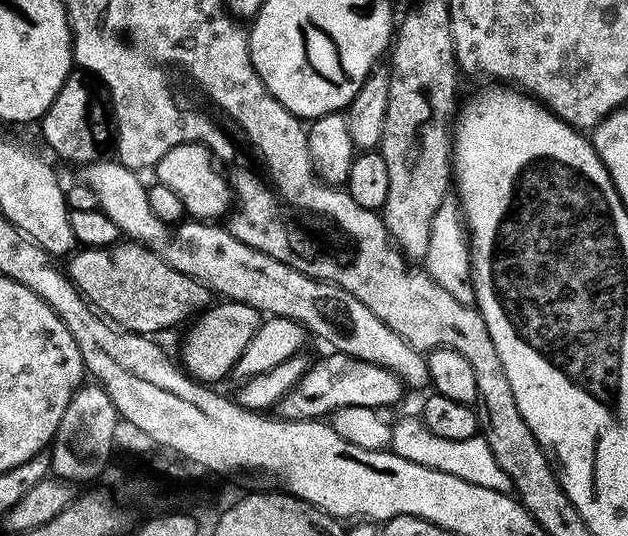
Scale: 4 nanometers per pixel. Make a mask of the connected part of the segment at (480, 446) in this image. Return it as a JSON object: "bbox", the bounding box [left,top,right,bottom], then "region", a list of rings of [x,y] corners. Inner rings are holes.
{"bbox":[389,416,512,493],"region":[[[417,416],[406,417],[403,421],[394,421],[390,430],[389,448],[396,455],[408,459],[412,463],[420,463],[424,467],[432,467],[444,471],[448,475],[456,475],[468,483],[476,483],[476,487],[492,487],[501,493],[510,493],[512,486],[508,475],[496,463],[496,455],[488,447],[485,436],[479,435],[472,439],[453,441],[440,439],[424,427],[424,423]]]}

